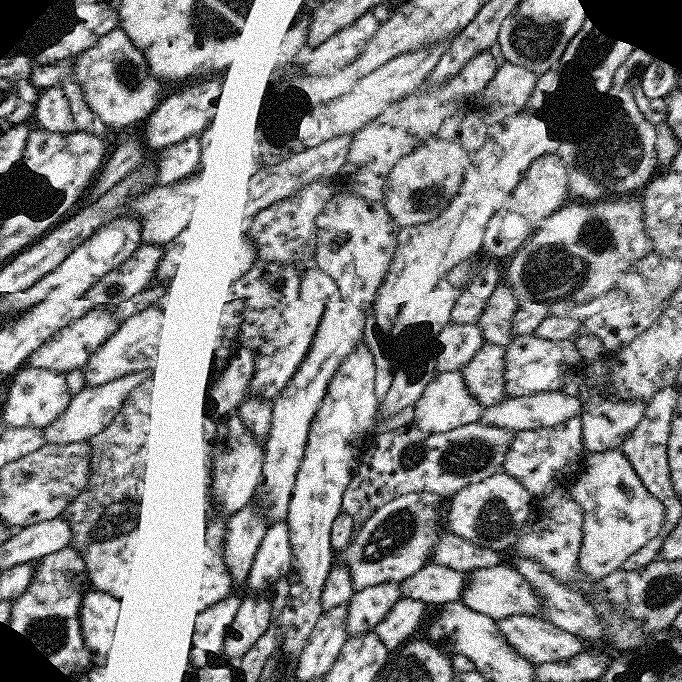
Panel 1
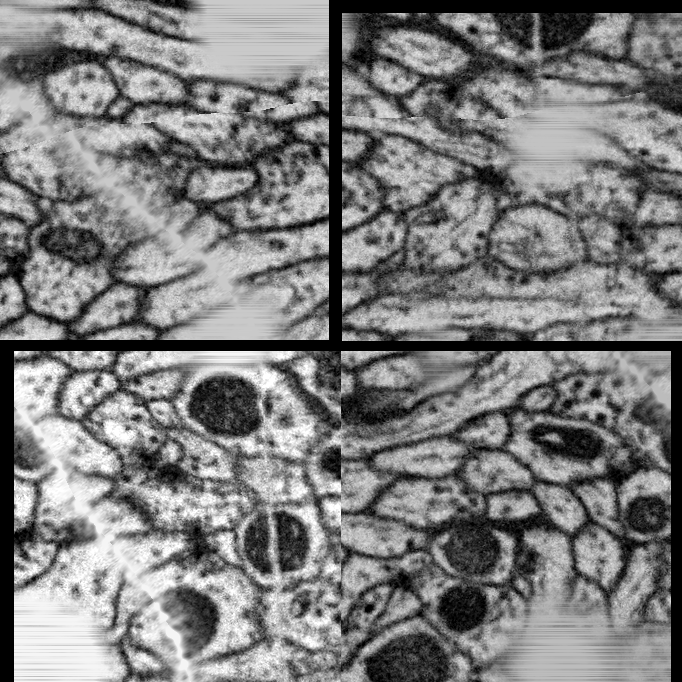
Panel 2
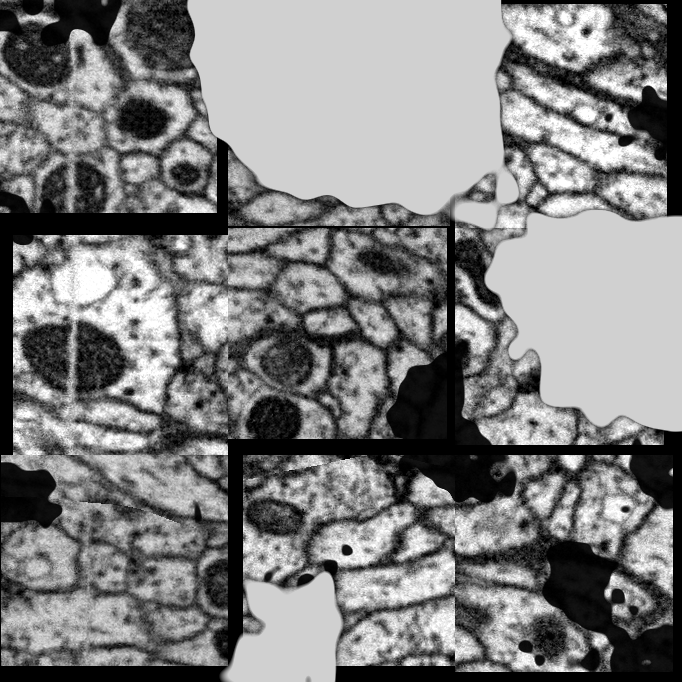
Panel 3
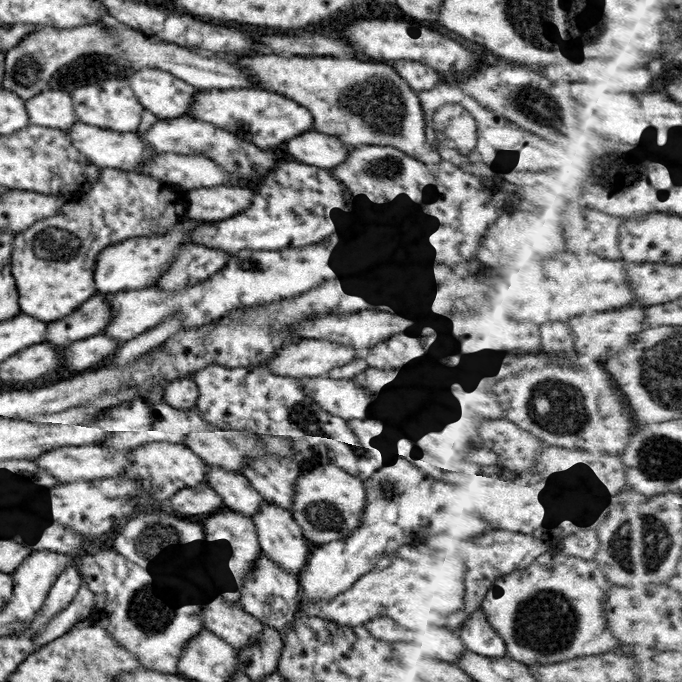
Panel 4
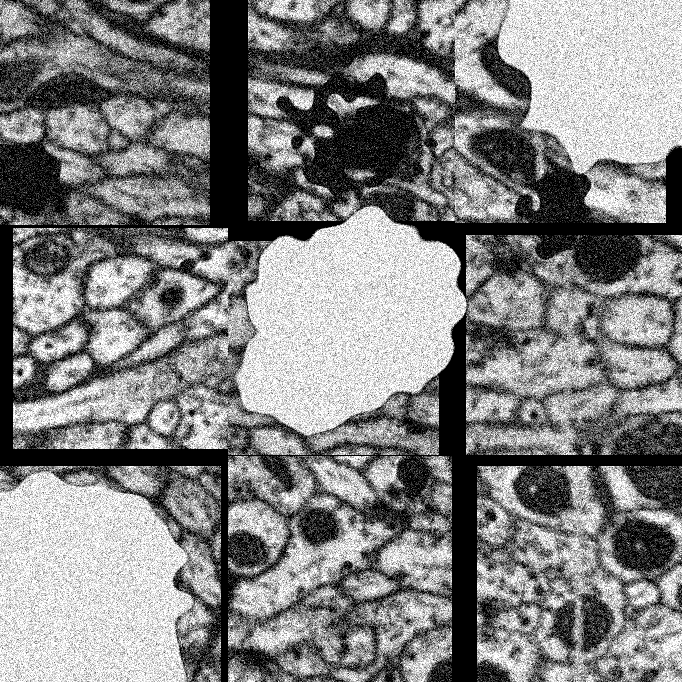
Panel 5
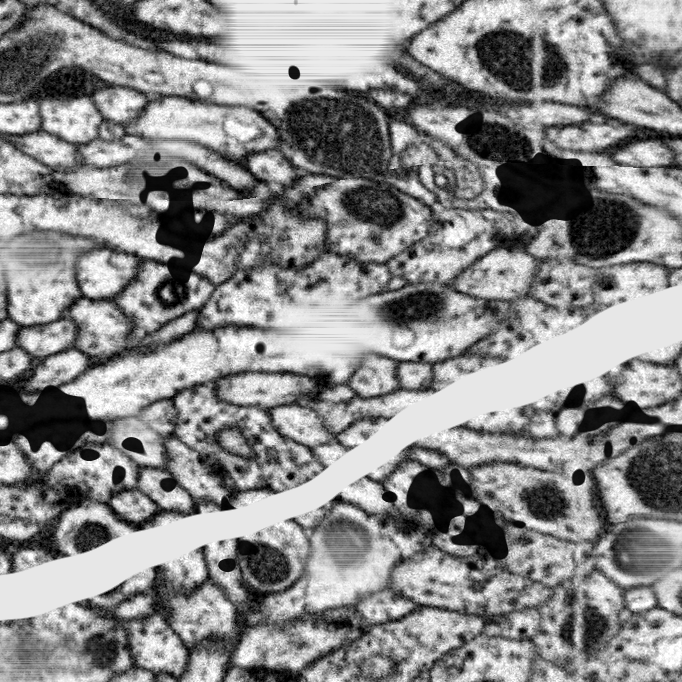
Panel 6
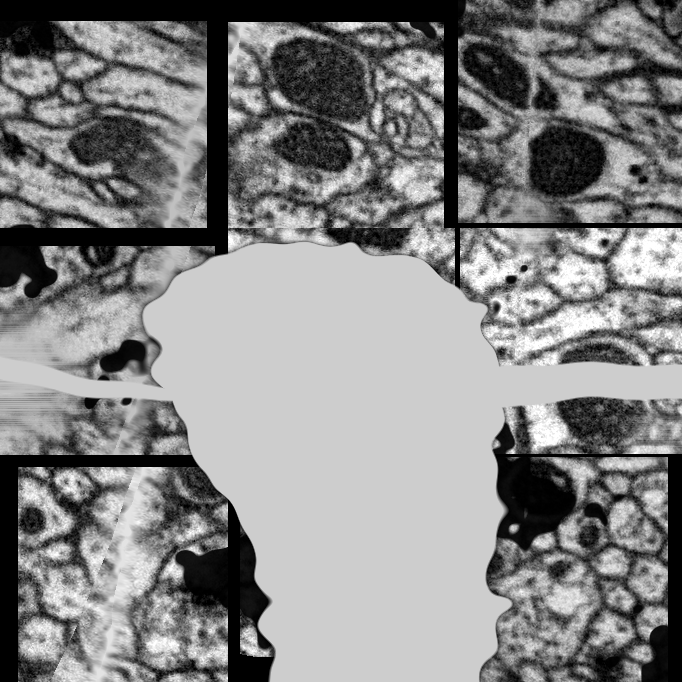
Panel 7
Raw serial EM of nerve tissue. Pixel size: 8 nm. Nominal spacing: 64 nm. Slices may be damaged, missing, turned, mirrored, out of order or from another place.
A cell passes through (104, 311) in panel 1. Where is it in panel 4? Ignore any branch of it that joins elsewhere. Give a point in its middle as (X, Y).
(167, 97)

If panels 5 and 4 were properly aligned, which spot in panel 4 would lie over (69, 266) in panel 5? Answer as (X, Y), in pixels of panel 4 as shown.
(73, 250)

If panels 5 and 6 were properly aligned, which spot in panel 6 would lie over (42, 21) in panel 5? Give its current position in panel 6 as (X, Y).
(41, 15)

